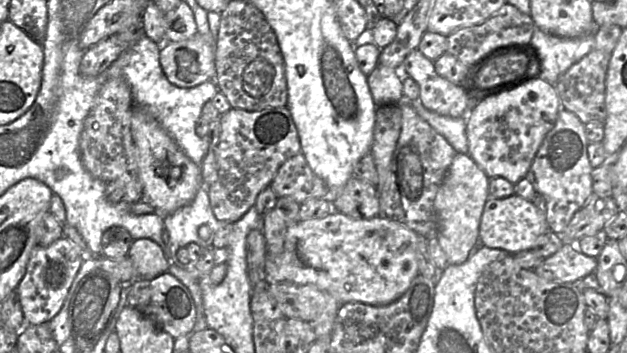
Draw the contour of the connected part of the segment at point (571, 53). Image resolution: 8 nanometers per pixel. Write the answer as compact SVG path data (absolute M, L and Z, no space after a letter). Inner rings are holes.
M535 27L530 45L540 63L538 77L555 85L564 72L592 50L594 43L594 34L579 38L562 38Z

